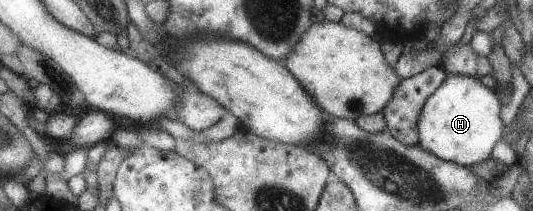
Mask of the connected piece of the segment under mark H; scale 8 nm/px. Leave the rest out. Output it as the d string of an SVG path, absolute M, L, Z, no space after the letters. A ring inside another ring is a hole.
M447 74L443 83L427 98L422 107L418 121L418 144L445 161L455 162L465 167L490 159L491 151L497 142L503 139L504 125L499 114L501 106L496 89L485 86L481 78Z

